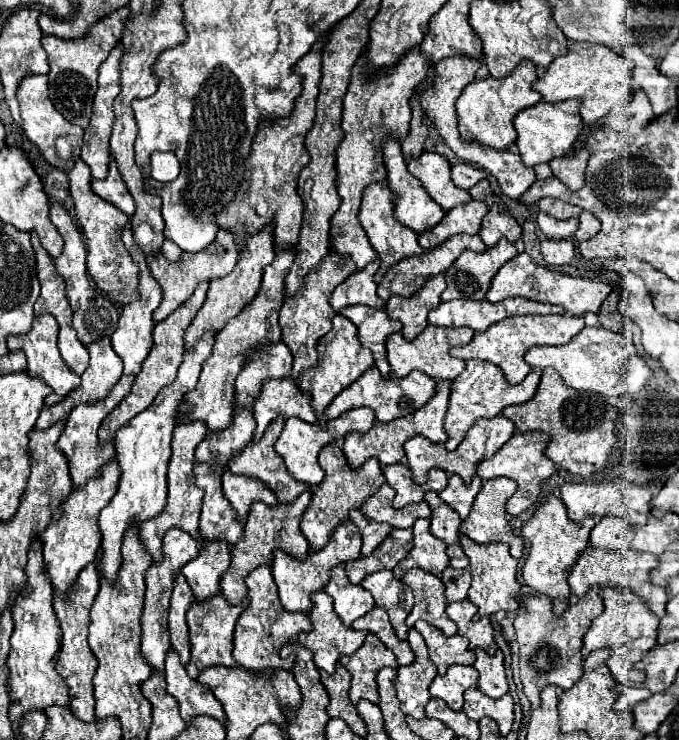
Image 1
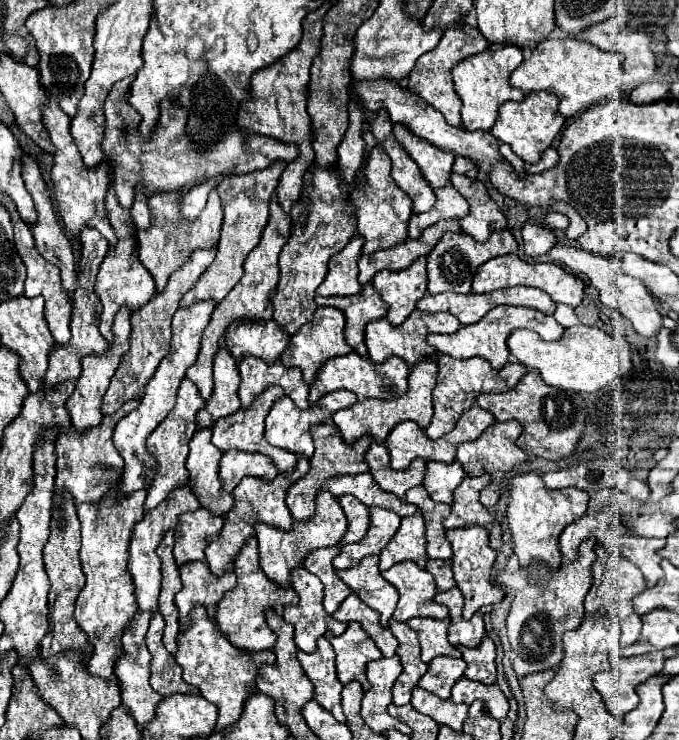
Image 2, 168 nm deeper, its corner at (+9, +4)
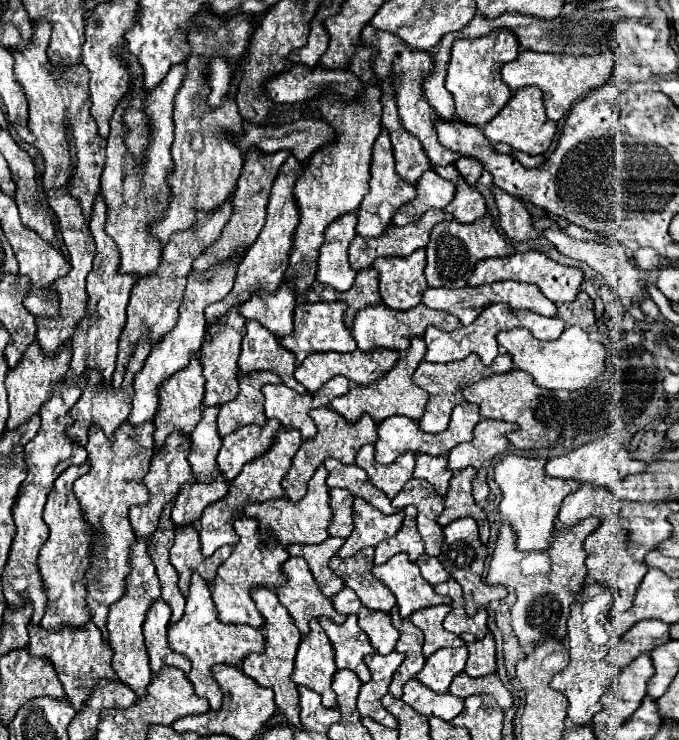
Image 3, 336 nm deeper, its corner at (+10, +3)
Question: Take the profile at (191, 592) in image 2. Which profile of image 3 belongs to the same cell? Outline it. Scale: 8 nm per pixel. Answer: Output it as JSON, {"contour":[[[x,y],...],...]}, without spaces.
{"contour":[[[195,526],[189,528],[177,528],[175,544],[171,548],[171,564],[179,572],[179,590],[183,596],[187,596],[191,574],[197,572],[207,584],[213,584],[217,576],[217,568],[229,558],[231,546],[221,546],[213,556],[205,558],[201,554],[199,534]]]}

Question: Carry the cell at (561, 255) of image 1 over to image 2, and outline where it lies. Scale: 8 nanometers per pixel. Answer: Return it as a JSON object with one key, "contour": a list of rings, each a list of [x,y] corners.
{"contour":[[[524,223],[522,241],[524,241],[526,255],[536,257],[536,255],[548,253],[556,245],[556,235],[548,227],[534,225],[534,223]]]}

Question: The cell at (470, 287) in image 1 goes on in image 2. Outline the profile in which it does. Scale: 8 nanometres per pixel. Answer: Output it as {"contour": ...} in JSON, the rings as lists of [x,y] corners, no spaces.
{"contour":[[[508,229],[492,233],[484,243],[478,243],[476,239],[472,239],[470,235],[466,235],[462,231],[460,233],[446,231],[446,235],[442,235],[442,239],[436,243],[434,251],[430,251],[430,255],[428,255],[428,293],[444,293],[444,291],[470,293],[472,279],[482,263],[486,263],[488,259],[500,257],[500,255],[514,253],[516,249],[518,249],[518,243],[510,235]]]}

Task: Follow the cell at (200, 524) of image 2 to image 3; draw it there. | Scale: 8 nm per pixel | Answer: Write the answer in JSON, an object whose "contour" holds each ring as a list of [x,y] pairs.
{"contour":[[[221,476],[213,484],[197,484],[197,482],[189,484],[189,488],[185,488],[185,492],[181,492],[181,496],[177,496],[173,504],[173,512],[171,512],[173,524],[177,528],[189,526],[189,524],[199,526],[203,510],[215,504],[217,500],[221,500],[227,488],[229,486],[225,484],[225,480],[221,480]]]}

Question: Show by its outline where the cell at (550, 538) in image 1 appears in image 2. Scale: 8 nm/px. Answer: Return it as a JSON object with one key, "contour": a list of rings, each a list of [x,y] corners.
{"contour":[[[534,471],[514,475],[506,483],[508,491],[508,527],[512,533],[512,545],[514,553],[518,555],[520,567],[528,567],[532,561],[542,561],[550,569],[558,569],[562,563],[562,555],[558,549],[558,537],[564,531],[564,527],[578,517],[582,517],[588,509],[588,493],[576,487],[568,487],[562,491],[548,489],[542,483],[542,477]]]}

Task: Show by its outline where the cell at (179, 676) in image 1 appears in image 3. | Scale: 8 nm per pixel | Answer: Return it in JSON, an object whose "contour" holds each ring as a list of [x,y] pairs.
{"contour":[[[159,598],[149,608],[145,624],[143,624],[143,634],[145,634],[147,652],[149,652],[149,658],[151,658],[153,676],[157,676],[163,666],[181,668],[185,674],[189,674],[189,668],[191,668],[189,660],[185,660],[185,656],[181,656],[177,652],[171,652],[171,648],[167,644],[169,616],[171,616],[171,608]]]}

